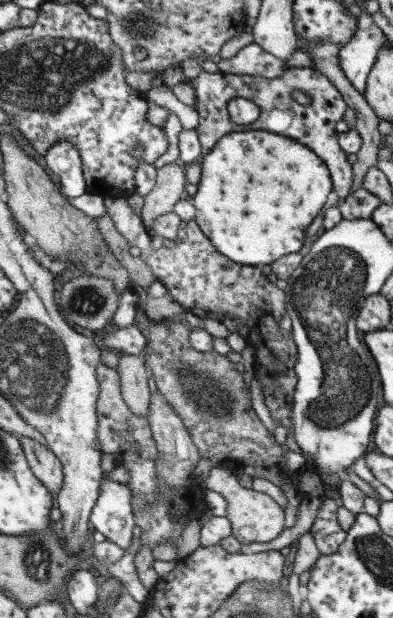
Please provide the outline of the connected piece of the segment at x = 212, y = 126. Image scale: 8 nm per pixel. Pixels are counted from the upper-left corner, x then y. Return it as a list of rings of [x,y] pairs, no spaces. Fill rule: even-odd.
[[[286,67],[278,78],[264,78],[250,74],[230,74],[217,71],[216,73],[200,73],[189,81],[194,85],[195,106],[198,114],[198,124],[194,130],[198,135],[200,147],[207,150],[219,140],[221,136],[234,131],[266,130],[291,138],[294,142],[306,146],[313,154],[318,155],[329,170],[332,183],[332,193],[340,200],[349,194],[349,186],[353,177],[351,164],[346,161],[346,154],[337,144],[339,133],[334,125],[342,118],[347,104],[332,83],[312,67]],[[292,90],[300,90],[310,96],[308,105],[300,105],[291,97]],[[231,98],[245,98],[256,104],[259,115],[253,123],[236,125],[226,116],[226,104]]]

